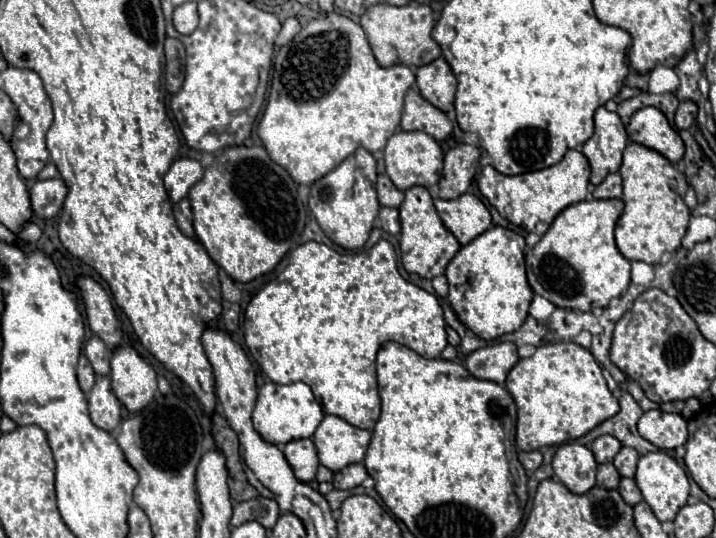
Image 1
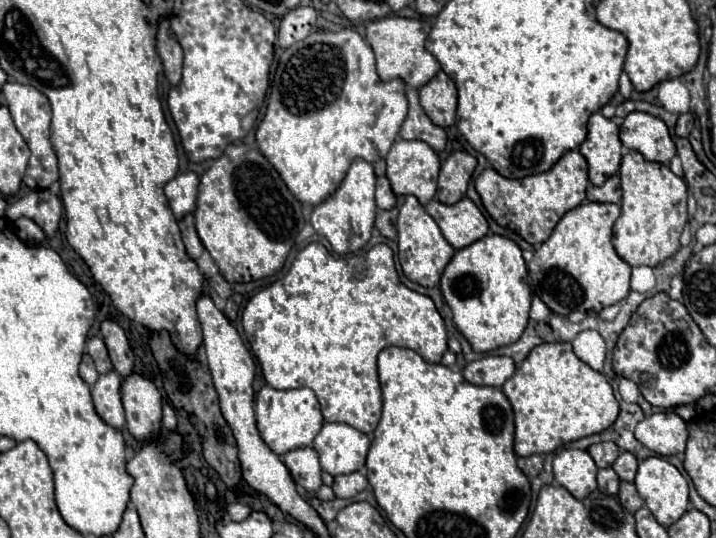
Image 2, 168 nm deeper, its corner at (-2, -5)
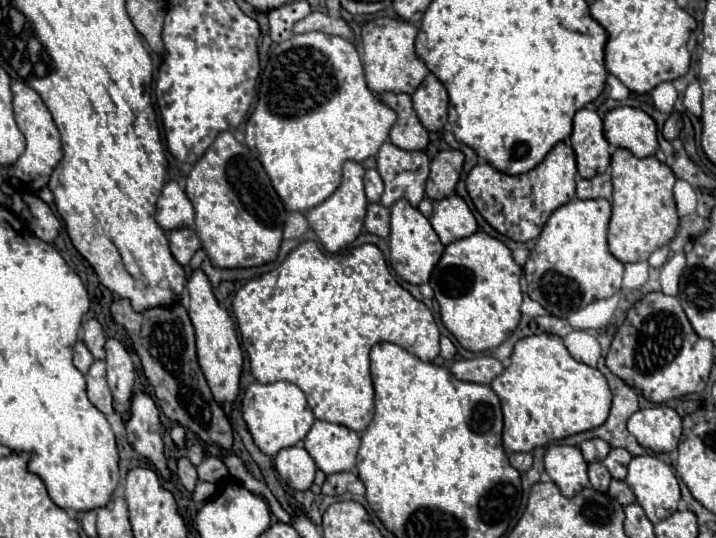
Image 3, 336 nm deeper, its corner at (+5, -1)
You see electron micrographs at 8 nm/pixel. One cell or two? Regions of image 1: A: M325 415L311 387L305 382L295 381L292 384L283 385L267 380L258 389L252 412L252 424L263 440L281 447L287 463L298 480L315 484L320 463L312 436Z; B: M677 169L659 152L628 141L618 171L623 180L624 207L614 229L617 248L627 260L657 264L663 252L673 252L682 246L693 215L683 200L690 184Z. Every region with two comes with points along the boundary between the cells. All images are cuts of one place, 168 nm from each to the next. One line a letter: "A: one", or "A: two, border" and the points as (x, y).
A: two, border (311, 439), (293, 439), (280, 446)
B: one

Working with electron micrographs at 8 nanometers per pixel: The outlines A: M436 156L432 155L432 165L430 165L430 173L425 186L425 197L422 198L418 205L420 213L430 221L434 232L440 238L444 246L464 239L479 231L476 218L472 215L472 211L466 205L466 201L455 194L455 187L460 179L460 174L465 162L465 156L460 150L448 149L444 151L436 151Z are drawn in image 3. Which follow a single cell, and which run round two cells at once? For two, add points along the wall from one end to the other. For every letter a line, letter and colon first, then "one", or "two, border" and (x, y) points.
A: two, border (454, 194), (450, 193), (438, 199), (425, 197)

